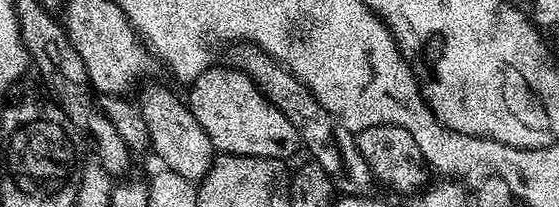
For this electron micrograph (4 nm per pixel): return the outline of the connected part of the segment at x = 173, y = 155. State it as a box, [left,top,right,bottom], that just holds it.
[137,84,215,182]

